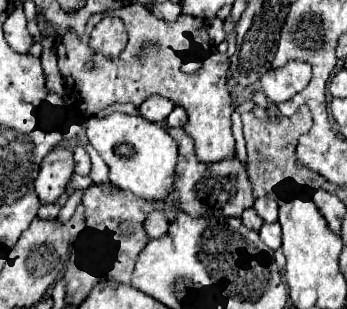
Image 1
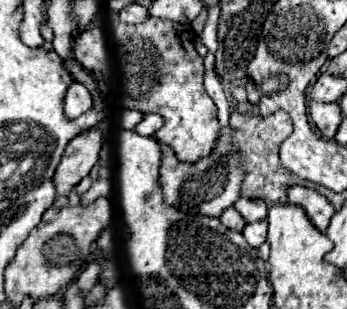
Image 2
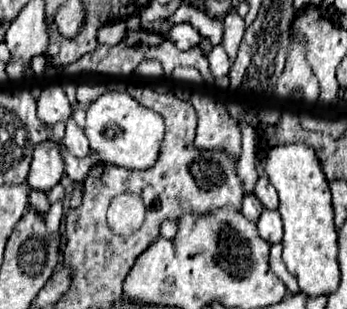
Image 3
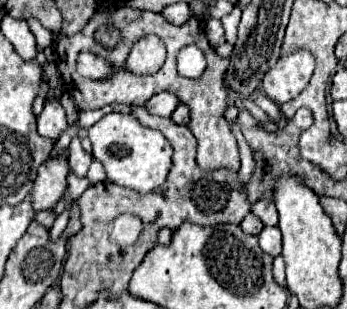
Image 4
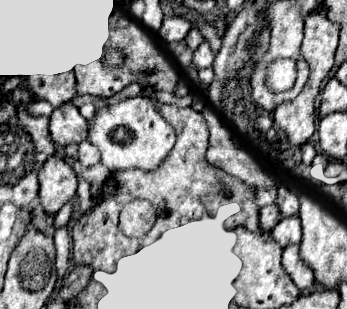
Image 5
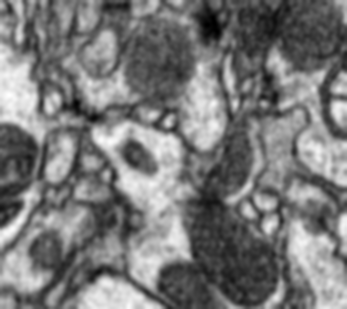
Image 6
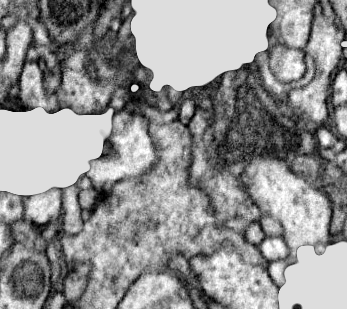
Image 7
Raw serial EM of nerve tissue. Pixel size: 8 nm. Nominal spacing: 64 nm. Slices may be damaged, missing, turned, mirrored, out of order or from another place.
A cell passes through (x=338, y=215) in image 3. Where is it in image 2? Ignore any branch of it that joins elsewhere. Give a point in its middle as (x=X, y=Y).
(x=318, y=210)

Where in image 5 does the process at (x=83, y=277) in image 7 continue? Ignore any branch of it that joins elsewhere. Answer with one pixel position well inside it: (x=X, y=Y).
(x=79, y=279)

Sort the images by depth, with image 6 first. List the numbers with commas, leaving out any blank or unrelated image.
6, 2, 1, 4, 3, 5, 7

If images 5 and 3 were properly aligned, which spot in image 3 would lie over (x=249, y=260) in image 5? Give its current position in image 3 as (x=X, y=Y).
(x=239, y=256)

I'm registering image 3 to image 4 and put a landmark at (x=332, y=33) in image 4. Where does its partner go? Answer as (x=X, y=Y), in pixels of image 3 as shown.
(x=332, y=54)

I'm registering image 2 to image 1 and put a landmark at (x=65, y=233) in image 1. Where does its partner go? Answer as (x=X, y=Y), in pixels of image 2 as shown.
(x=84, y=228)

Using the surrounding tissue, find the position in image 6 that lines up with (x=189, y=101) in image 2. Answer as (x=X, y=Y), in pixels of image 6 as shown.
(x=205, y=97)

